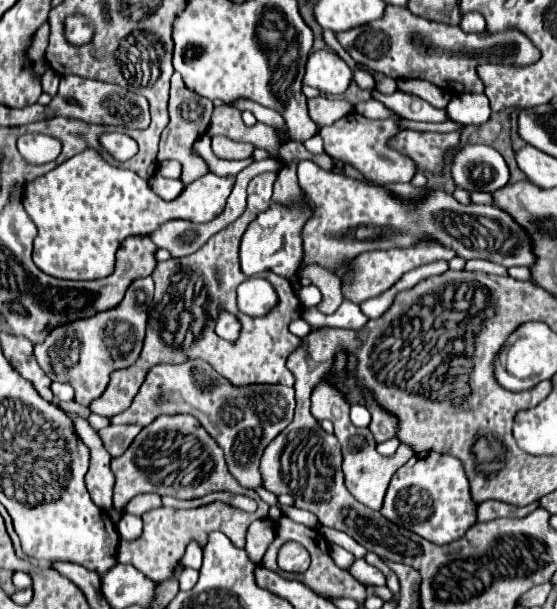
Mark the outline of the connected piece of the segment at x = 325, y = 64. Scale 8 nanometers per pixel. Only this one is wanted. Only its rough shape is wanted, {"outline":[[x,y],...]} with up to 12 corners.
{"outline":[[334,51],[308,57],[304,83],[342,95],[352,69]]}

